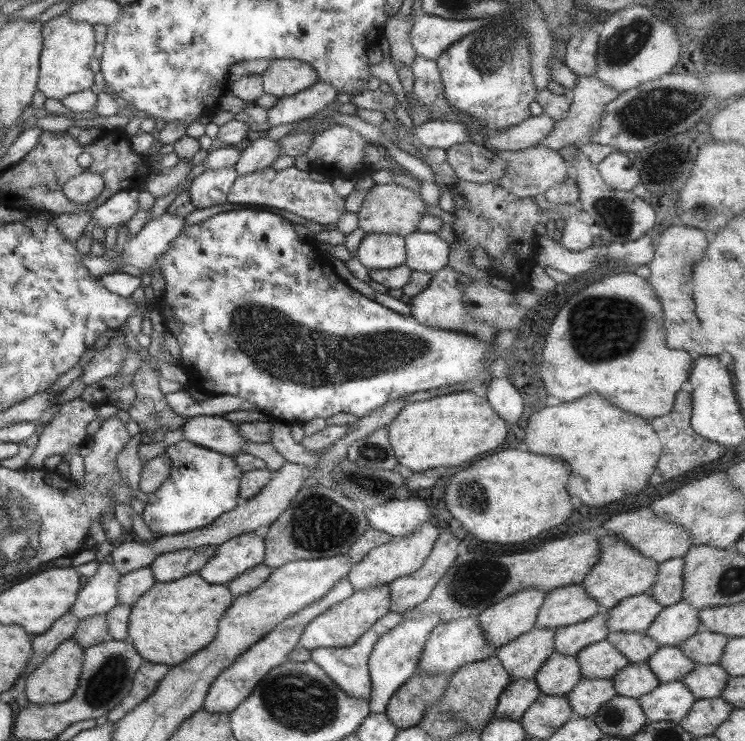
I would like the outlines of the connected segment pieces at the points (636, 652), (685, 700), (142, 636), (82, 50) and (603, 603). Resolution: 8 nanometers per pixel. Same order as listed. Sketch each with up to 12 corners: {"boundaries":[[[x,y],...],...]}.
{"boundaries":[[[610,632],[605,639],[630,663],[659,648],[644,633]],[[682,681],[640,696],[645,723],[677,723],[695,697]],[[196,573],[132,604],[127,640],[179,664],[213,640],[231,600]],[[93,25],[41,27],[36,89],[53,100],[93,84]],[[603,532],[580,585],[599,608],[647,593],[658,563]]]}

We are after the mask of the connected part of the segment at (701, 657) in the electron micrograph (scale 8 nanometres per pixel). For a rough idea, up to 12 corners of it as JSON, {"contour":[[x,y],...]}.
{"contour":[[701,628],[677,648],[694,663],[717,665],[728,639]]}

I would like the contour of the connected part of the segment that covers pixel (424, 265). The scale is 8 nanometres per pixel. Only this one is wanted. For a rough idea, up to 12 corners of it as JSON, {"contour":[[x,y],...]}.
{"contour":[[437,233],[403,237],[404,265],[437,272],[447,264],[449,244]]}

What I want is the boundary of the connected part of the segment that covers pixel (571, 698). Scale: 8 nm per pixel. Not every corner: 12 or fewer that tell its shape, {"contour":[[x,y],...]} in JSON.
{"contour":[[582,678],[565,695],[573,716],[591,717],[615,696],[612,679]]}

